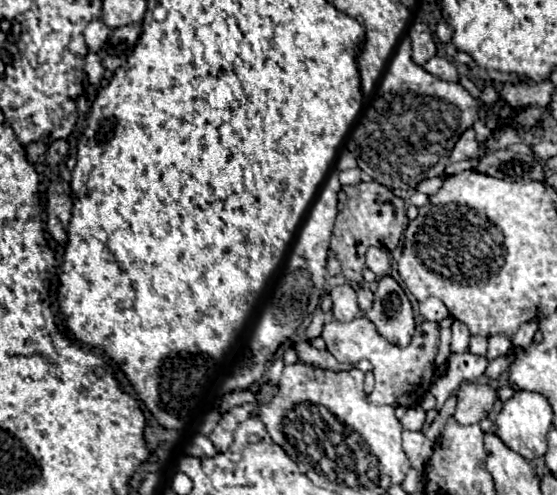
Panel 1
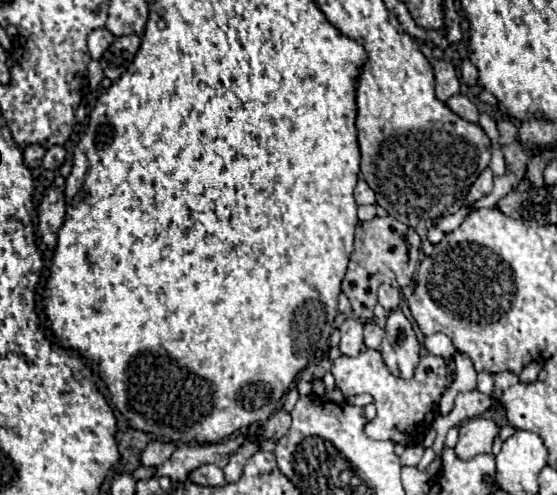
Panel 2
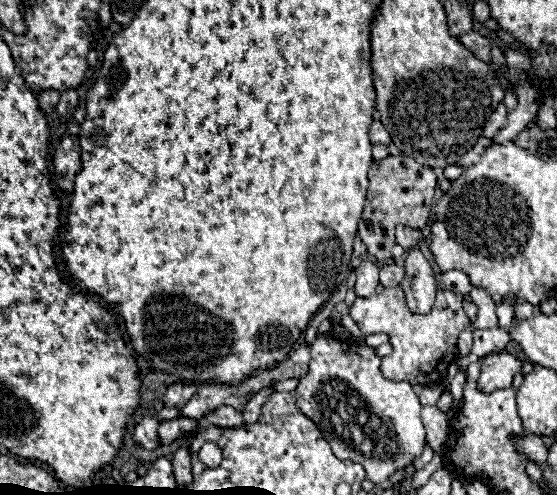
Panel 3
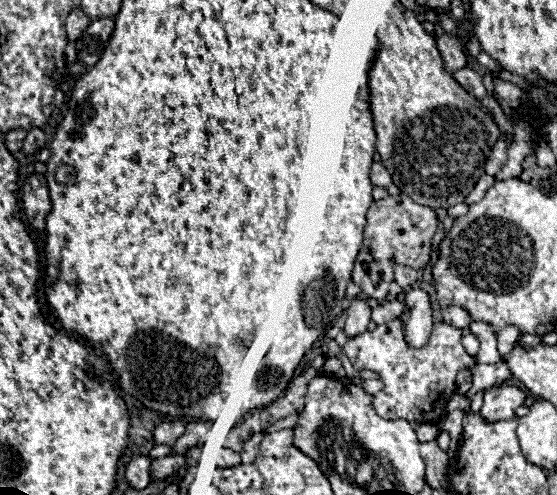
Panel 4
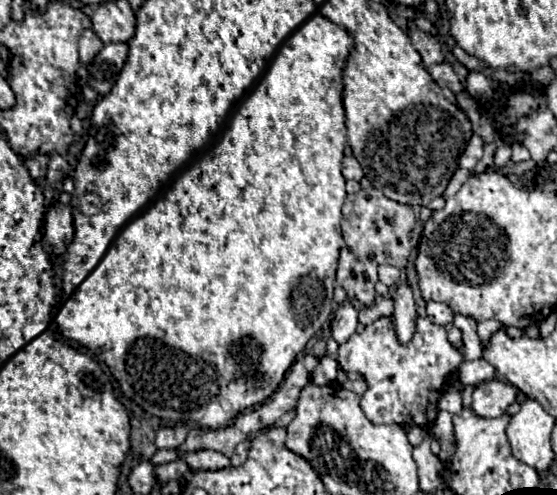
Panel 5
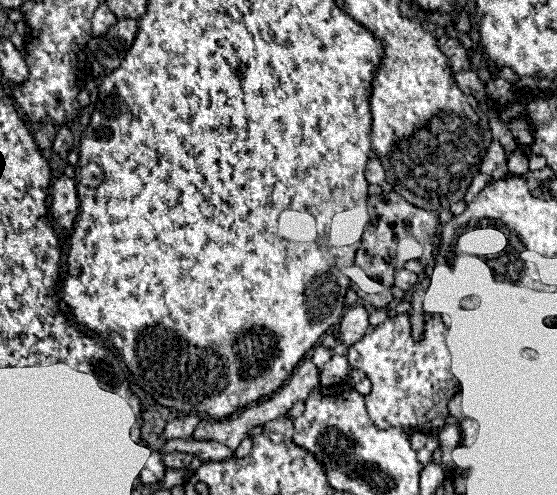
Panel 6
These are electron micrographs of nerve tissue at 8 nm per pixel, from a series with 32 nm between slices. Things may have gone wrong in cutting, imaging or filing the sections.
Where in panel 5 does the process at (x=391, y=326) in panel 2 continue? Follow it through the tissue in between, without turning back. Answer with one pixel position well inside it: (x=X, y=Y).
(x=405, y=313)

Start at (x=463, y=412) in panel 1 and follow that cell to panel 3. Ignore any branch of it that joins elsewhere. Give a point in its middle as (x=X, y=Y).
(x=498, y=370)

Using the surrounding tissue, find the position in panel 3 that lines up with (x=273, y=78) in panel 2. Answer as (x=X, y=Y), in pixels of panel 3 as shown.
(x=284, y=19)

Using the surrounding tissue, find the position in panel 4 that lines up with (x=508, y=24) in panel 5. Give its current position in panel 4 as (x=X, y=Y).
(x=532, y=29)

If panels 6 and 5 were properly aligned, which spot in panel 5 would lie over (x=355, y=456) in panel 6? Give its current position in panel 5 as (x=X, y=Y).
(x=351, y=457)

